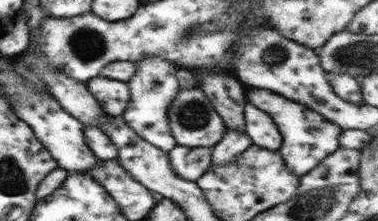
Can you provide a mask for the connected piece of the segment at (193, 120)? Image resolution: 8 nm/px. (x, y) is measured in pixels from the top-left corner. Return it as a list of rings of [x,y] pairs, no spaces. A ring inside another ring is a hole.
[[[197,85],[180,89],[167,115],[177,146],[211,148],[219,143],[227,129],[210,99]]]

